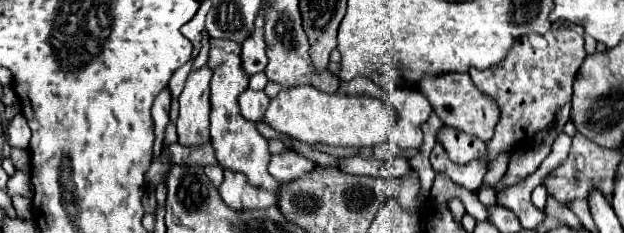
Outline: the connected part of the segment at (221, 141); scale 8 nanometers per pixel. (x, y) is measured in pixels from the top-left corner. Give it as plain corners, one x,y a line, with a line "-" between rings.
212,38
208,66
214,68
214,76
210,82
210,102
212,102
210,136
220,166
234,172
242,172
244,176
248,176
248,182
252,186
264,188
278,196
280,182
268,174
268,162
270,162
268,140
256,130
254,122
246,120
238,110
238,94
248,88
248,76
240,68
240,44

